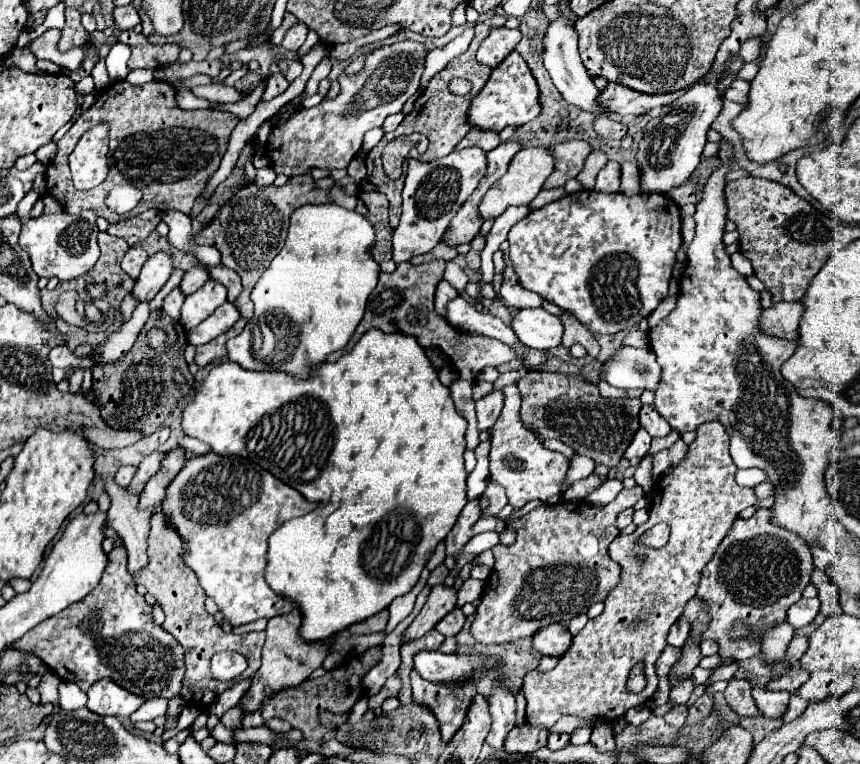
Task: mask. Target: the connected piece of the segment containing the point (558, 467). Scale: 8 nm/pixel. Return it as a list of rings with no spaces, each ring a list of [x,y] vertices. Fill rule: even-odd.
[[[510,385],[504,387],[504,409],[498,417],[498,421],[492,427],[492,449],[490,449],[490,481],[504,487],[508,501],[514,509],[524,507],[532,499],[550,499],[554,495],[560,495],[560,481],[566,475],[570,459],[550,451],[542,445],[536,433],[526,429],[520,421],[518,409],[520,409],[520,395],[518,387]]]

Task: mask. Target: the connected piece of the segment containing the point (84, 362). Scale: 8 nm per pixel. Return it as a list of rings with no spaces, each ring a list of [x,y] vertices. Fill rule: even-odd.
[[[66,345],[54,347],[54,349],[50,351],[48,359],[50,359],[52,367],[62,367],[62,369],[64,369],[64,367],[70,367],[70,365],[74,365],[74,367],[92,367],[92,359],[90,359],[90,357],[78,359],[74,353],[68,351]]]

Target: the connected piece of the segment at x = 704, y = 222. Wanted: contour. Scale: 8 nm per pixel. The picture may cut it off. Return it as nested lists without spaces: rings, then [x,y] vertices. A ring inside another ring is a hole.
[[[726,139],[720,141],[718,151],[718,169],[708,177],[702,199],[696,205],[696,237],[692,245],[688,247],[688,265],[684,271],[684,277],[680,281],[680,295],[674,311],[650,331],[648,341],[652,351],[658,357],[658,365],[662,367],[660,383],[656,387],[656,411],[670,423],[672,429],[678,429],[680,433],[694,431],[700,423],[722,419],[726,425],[726,431],[730,433],[730,455],[738,469],[746,467],[760,467],[768,473],[768,481],[776,485],[774,497],[778,499],[776,505],[772,505],[774,521],[782,523],[784,527],[790,527],[792,531],[798,531],[806,543],[824,543],[824,523],[826,523],[826,505],[830,501],[830,495],[826,491],[826,465],[828,455],[838,443],[838,435],[832,431],[830,423],[836,415],[834,407],[822,399],[808,399],[800,397],[798,391],[792,387],[790,381],[784,379],[780,373],[782,363],[794,355],[798,341],[786,341],[778,339],[774,335],[766,335],[760,329],[760,295],[754,291],[744,275],[740,275],[730,261],[730,255],[726,253],[726,245],[722,241],[724,225],[728,221],[728,205],[726,205],[726,175],[730,173],[734,165],[734,149],[726,143]]]

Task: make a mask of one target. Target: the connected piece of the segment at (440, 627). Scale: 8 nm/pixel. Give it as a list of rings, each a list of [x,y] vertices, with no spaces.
[[[454,607],[444,619],[440,619],[440,623],[434,629],[440,631],[444,637],[450,637],[450,635],[456,635],[462,629],[464,621],[466,621],[466,615],[462,613],[462,609]]]

